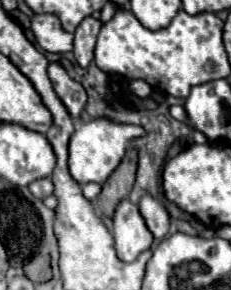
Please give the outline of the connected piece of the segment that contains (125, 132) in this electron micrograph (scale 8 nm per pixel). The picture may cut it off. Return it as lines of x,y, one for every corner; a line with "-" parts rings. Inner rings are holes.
91,118
79,130
75,130
71,136
71,142
69,142
69,172
71,172
71,176
79,184
87,184
87,182
103,184
111,176
111,172
119,166
121,158
125,156
127,144
133,138
145,136
145,134
147,132
135,124
117,124
117,122
111,122
109,118

